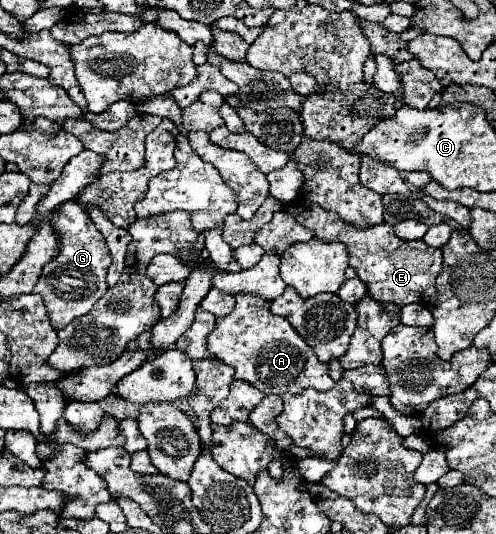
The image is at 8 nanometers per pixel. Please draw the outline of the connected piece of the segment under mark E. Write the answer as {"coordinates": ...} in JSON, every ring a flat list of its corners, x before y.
{"coordinates":[[296,199,288,205,290,213,294,215,300,225,310,229,314,237,322,241,340,241,346,245,350,255,350,267,356,269,358,279,362,279,368,287,370,297,374,297,380,303,394,303,398,307,404,307,408,303,428,303,428,299,436,291,436,277,442,269,442,251,428,247,424,241,402,241,396,237,392,225,382,223,376,227,370,227,366,231,360,231,352,225,342,223,342,219,332,213,324,211,322,207,306,201]]}

